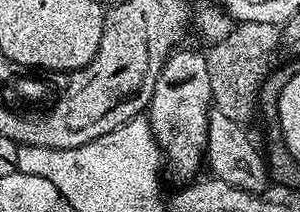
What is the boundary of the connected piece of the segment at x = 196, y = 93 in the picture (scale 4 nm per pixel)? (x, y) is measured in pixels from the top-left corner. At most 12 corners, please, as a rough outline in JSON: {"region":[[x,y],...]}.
{"region":[[171,51],[148,109],[168,168],[194,178],[212,108],[207,57]]}

